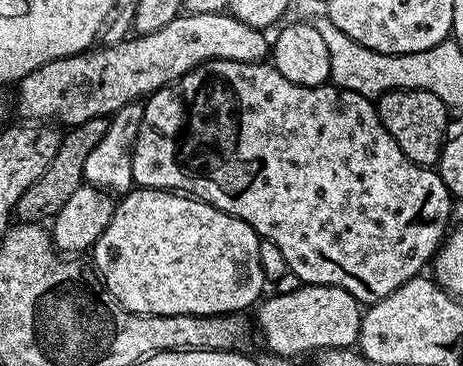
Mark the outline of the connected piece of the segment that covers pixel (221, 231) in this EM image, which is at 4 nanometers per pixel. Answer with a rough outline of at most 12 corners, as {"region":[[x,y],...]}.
{"region":[[136,187],[90,256],[131,313],[251,310],[250,223]]}

